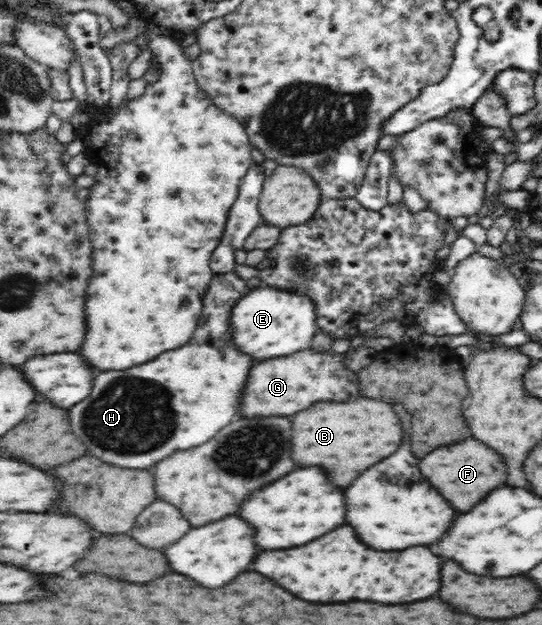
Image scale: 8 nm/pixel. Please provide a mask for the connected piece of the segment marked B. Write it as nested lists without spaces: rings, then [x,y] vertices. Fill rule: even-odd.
[[[360,399],[354,403],[316,403],[298,415],[294,421],[294,461],[298,465],[324,467],[336,485],[348,487],[368,467],[380,463],[400,449],[404,427],[392,407],[384,401]]]

